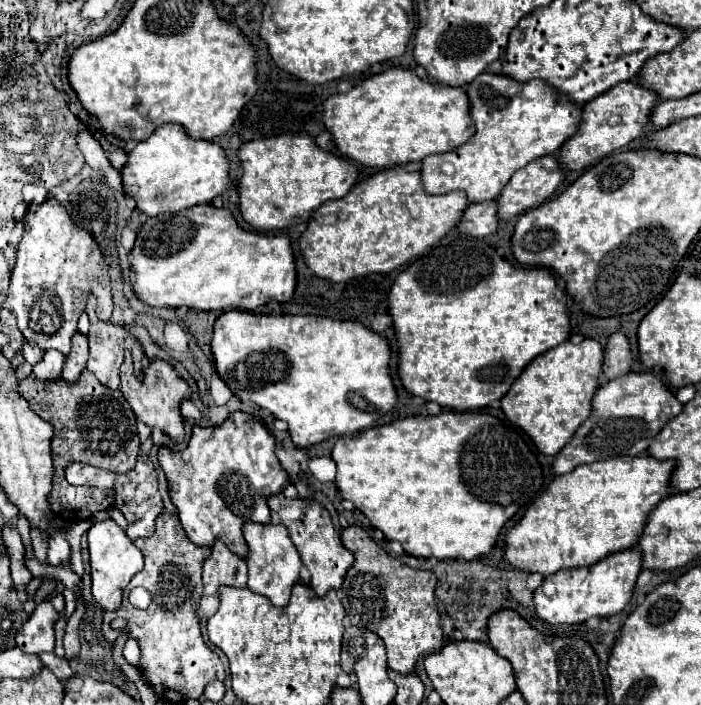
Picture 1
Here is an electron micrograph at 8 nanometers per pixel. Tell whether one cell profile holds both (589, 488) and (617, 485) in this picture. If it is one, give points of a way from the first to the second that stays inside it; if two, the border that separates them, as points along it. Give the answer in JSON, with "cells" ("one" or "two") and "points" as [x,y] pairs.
{"cells":"one","points":[[607,488]]}

